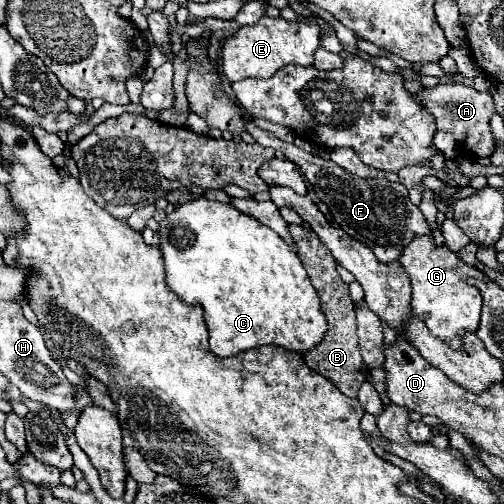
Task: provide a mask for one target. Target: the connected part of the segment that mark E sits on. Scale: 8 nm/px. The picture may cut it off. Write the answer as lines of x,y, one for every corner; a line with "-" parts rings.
262,16
256,24
242,26
234,36
222,44
222,70
230,82
244,78
270,78
276,70
288,64
312,66
314,52
320,46
320,28
300,20
288,22
284,18

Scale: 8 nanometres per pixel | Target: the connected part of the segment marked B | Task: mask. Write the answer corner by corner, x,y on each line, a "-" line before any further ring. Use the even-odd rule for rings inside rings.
290,224
288,232
290,232
290,238
296,246
296,254
302,260
302,264
312,280
312,286
316,288
316,292
320,296
320,306
322,306
322,312
328,322
328,330
324,334
324,340
316,348
312,348
312,352
302,354
304,362
314,372
328,378
344,396
356,398
360,384
366,380
366,366
362,362
360,348
358,348
354,304
348,294
348,284
338,276
334,256
328,252
328,248
324,248
324,244
320,244
320,238
316,236
316,232
312,232
310,228
306,228
302,224

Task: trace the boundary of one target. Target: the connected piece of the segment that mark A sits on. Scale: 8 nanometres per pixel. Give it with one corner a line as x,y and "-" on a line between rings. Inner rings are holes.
450,82
450,84
432,86
432,88
422,88
420,92
412,94
412,98
434,116
438,130
444,130
456,136
460,148
470,158
474,160
490,158
496,152
496,138
490,128
490,118
496,114
496,110
494,110
492,96
488,92
478,92
472,86

